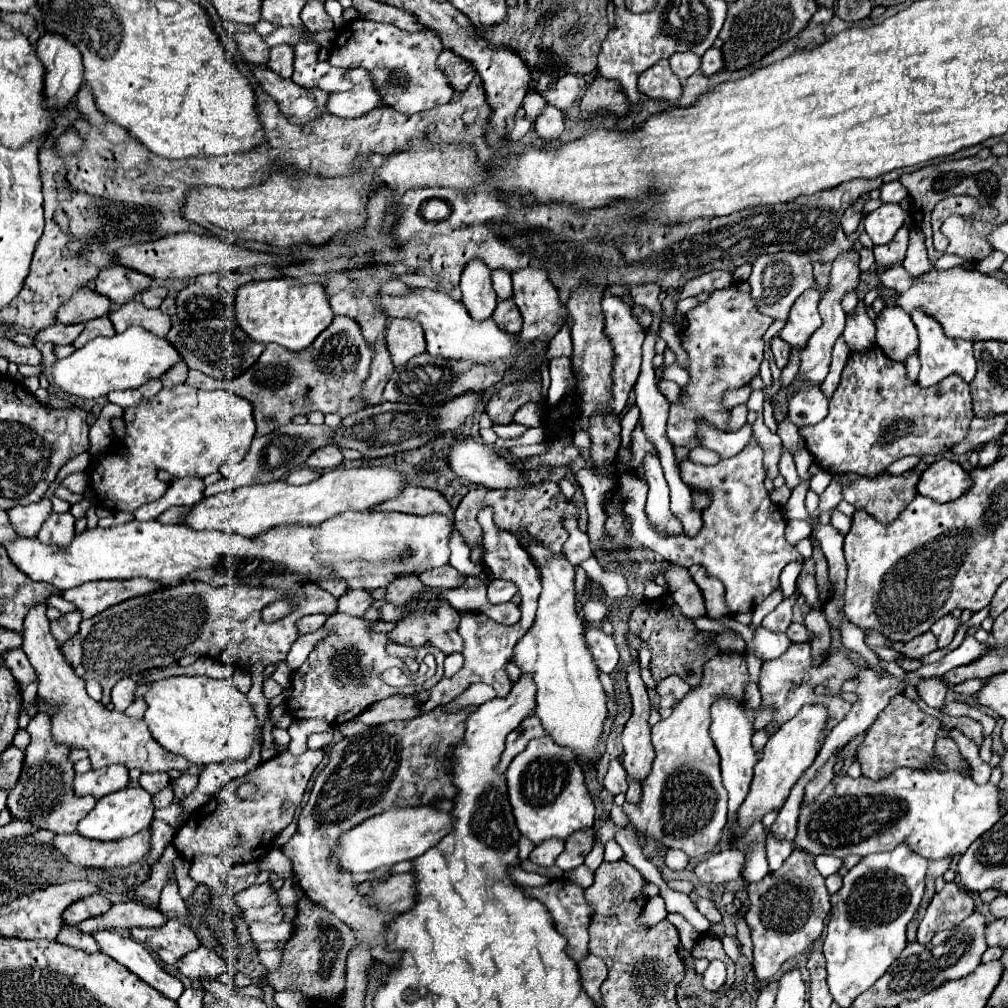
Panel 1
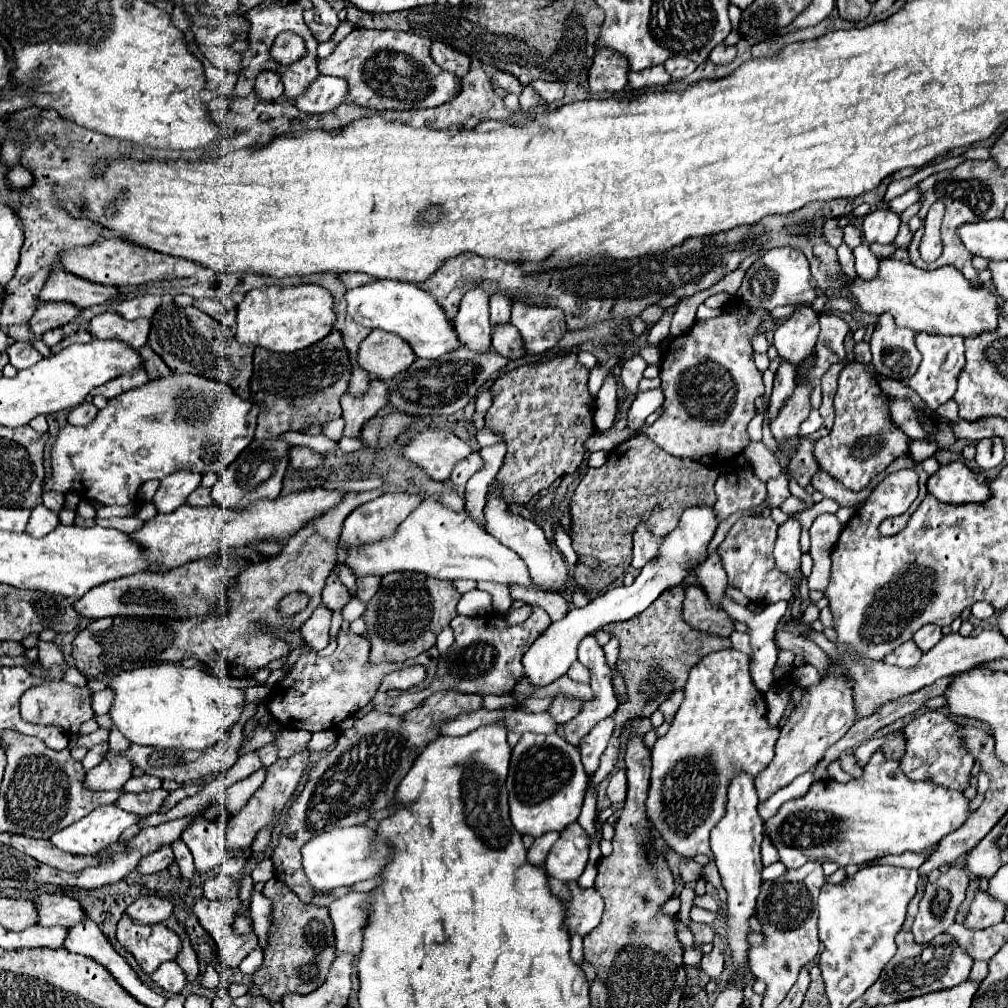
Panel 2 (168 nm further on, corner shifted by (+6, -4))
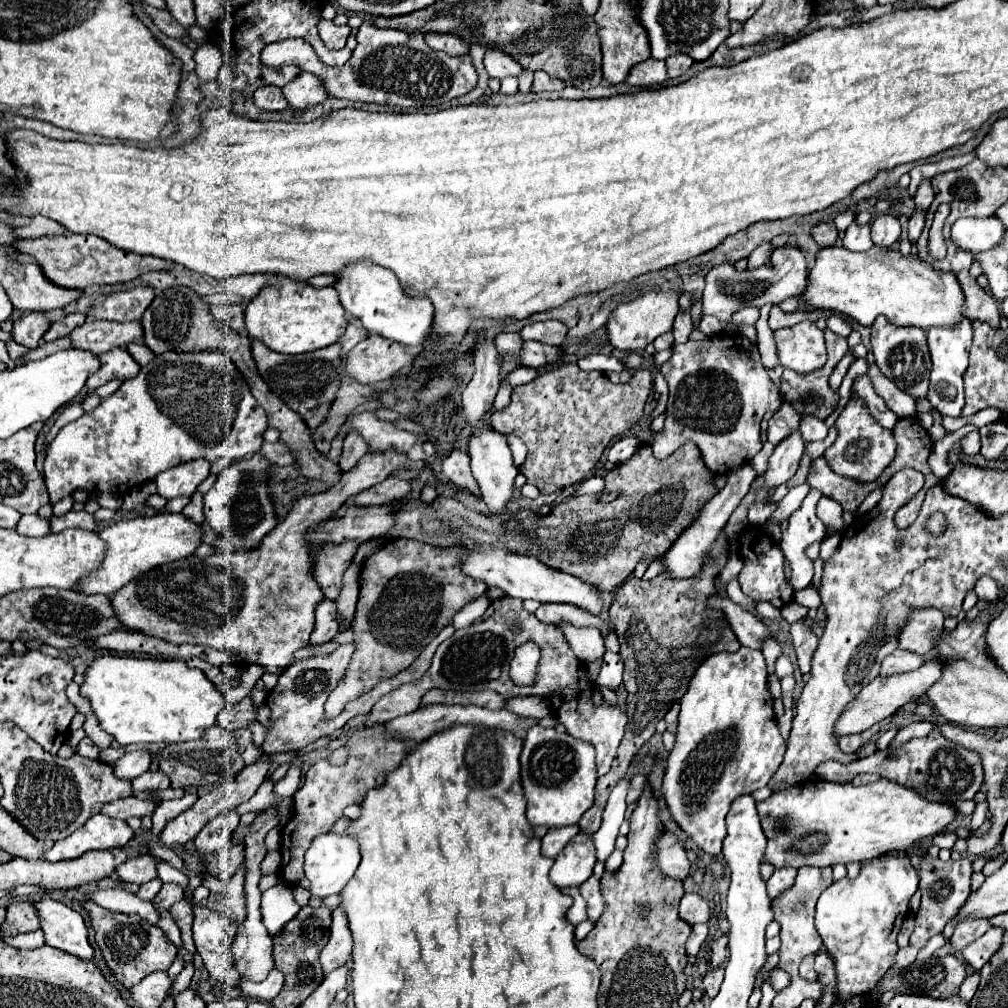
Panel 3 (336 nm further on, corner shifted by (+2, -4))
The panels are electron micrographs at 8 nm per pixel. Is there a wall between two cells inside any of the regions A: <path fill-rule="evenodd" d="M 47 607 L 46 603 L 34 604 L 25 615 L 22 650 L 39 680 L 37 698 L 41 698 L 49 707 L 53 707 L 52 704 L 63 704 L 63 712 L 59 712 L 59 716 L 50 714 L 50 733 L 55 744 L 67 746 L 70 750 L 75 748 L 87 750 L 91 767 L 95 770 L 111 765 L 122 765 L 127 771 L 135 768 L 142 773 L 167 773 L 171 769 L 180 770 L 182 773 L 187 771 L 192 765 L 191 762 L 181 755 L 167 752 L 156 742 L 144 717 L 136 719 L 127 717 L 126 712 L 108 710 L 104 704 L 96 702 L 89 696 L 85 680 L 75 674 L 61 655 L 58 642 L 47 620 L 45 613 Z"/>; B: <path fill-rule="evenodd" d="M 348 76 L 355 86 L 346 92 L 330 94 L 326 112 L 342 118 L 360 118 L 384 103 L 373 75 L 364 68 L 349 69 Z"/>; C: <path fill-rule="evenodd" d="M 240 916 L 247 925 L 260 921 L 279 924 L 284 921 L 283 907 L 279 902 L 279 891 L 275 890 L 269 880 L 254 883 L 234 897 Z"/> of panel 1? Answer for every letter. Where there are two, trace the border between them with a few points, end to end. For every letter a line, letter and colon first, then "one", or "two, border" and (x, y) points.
A: one
B: one
C: one

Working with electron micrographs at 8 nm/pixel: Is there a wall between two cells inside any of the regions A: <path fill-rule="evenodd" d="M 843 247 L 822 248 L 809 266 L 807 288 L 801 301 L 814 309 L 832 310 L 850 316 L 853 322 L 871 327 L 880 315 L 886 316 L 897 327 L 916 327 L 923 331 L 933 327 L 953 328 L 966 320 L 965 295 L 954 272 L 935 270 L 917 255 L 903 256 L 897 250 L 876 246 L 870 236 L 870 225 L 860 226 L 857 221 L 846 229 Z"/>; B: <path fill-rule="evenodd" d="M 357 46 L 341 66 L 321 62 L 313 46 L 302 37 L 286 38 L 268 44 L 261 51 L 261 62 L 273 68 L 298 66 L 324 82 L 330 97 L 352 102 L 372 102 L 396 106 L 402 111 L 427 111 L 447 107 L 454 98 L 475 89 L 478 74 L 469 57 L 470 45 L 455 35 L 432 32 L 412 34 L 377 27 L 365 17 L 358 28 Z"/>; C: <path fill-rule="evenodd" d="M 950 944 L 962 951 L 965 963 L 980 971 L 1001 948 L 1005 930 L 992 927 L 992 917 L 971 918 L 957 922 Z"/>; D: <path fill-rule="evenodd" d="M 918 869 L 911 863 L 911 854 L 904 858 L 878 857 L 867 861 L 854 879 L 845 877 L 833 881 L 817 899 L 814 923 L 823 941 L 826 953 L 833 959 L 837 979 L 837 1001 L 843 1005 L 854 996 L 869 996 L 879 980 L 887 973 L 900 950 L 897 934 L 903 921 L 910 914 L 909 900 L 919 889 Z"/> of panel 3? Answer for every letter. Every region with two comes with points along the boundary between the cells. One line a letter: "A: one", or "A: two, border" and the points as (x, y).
A: two, border (873, 246), (864, 251), (852, 251), (843, 247)
B: two, border (424, 34), (424, 41), (434, 50), (444, 51), (457, 58), (467, 55)
C: two, border (992, 927), (989, 927), (962, 950)
D: one

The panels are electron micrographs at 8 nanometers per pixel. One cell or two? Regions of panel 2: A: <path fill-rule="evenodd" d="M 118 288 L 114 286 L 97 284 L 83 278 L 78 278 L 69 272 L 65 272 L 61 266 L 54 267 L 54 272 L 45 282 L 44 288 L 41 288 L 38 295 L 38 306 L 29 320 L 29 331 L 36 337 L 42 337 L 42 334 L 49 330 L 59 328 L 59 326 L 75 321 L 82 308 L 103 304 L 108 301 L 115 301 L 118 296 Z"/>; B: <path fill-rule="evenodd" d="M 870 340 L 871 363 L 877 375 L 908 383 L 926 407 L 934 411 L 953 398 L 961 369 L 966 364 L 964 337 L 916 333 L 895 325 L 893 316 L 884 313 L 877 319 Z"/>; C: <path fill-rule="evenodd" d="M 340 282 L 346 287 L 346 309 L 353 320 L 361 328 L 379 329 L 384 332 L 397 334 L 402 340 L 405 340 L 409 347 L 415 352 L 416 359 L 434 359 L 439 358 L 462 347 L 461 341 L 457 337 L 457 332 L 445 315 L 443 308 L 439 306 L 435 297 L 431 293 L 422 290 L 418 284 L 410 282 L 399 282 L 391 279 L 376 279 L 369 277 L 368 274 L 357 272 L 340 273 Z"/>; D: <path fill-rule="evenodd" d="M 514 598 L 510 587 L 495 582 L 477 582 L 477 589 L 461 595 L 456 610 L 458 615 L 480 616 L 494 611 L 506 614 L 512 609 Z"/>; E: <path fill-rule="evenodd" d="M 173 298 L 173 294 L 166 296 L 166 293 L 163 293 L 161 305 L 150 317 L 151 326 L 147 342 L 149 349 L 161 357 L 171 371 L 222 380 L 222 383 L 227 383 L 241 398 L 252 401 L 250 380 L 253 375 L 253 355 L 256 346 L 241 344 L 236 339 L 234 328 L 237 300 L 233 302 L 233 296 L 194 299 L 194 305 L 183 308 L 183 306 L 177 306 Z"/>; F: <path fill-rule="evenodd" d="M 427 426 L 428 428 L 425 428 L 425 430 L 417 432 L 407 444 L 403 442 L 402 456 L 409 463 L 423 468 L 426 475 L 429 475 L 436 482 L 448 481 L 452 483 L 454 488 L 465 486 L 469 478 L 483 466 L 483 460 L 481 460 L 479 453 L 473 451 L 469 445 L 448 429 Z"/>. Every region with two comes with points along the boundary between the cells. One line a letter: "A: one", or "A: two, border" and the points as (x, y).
A: two, border (39, 302), (66, 301), (80, 309)
B: two, border (916, 333), (914, 340), (916, 348), (921, 355), (921, 361), (916, 372), (908, 382)
C: two, border (376, 279), (361, 285), (346, 289)
D: two, border (477, 589), (484, 590), (489, 594), (492, 610)
E: two, border (193, 305), (223, 324), (233, 328)
F: two, border (474, 451), (460, 459), (451, 468), (449, 481)

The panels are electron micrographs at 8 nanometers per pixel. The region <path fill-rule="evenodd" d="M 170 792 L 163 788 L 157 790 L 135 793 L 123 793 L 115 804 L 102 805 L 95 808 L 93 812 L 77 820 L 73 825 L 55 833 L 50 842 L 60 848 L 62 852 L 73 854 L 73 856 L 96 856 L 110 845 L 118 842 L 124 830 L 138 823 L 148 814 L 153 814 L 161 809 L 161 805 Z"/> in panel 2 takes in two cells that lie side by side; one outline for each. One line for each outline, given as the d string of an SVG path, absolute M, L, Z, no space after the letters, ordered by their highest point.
M163 788L157 790L135 793L123 793L120 798L115 801L116 806L121 809L136 814L141 819L148 814L153 814L161 809L161 805L170 792Z
M116 804L102 805L95 808L93 812L84 816L81 820L77 820L73 825L69 825L64 830L55 833L50 838L50 842L56 848L60 848L62 852L73 854L73 856L96 856L100 855L105 848L118 842L124 830L141 820L136 814L127 812L116 806Z

